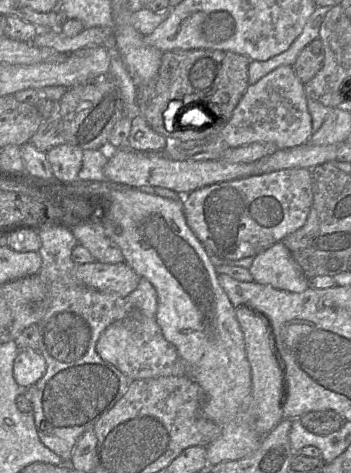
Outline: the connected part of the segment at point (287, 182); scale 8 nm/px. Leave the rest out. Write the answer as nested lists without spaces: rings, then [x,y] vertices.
[[[289,168],[251,175],[205,186],[183,196],[186,223],[216,267],[249,256],[254,257],[305,224],[313,203],[311,169]]]

